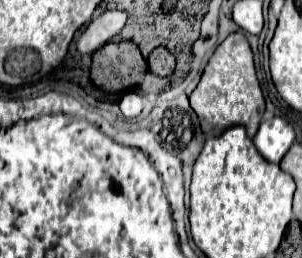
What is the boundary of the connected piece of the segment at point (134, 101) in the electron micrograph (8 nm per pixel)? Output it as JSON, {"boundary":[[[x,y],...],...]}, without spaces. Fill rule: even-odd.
{"boundary":[[[127,92],[119,100],[119,108],[121,108],[125,118],[135,118],[135,116],[139,116],[139,112],[143,108],[143,100],[141,100],[141,96],[137,92]]]}

